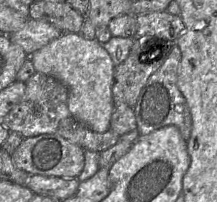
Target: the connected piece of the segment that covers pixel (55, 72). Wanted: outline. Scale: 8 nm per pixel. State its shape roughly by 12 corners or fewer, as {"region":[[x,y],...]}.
{"region":[[66,32],[30,58],[68,87],[68,109],[110,129],[115,65],[96,38]]}

